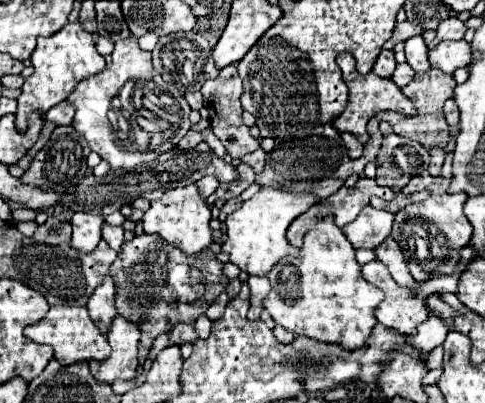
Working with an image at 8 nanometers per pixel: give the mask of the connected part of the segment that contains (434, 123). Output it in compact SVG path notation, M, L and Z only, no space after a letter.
M431 69L427 73L417 73L415 79L401 87L403 95L409 97L413 101L413 105L417 107L417 115L415 117L387 117L393 131L399 137L407 137L407 139L415 139L421 145L425 145L427 149L431 147L445 147L449 141L449 125L445 121L445 113L443 113L443 103L453 97L454 88L457 83L452 75L448 75L439 71L439 69Z

